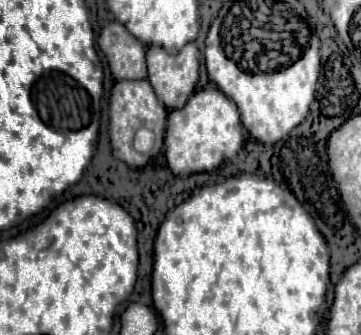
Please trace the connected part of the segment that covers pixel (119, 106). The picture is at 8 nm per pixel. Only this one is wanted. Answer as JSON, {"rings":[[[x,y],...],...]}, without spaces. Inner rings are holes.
{"rings":[[[148,79],[116,81],[112,87],[112,93],[110,93],[110,143],[112,143],[114,157],[136,169],[144,167],[162,147],[166,119],[168,119],[168,109],[164,107],[162,101],[158,101],[156,93],[152,93],[152,85],[148,83]],[[140,127],[148,127],[156,135],[156,147],[148,155],[142,155],[138,151],[134,151],[134,147],[132,147],[132,137]]]}

